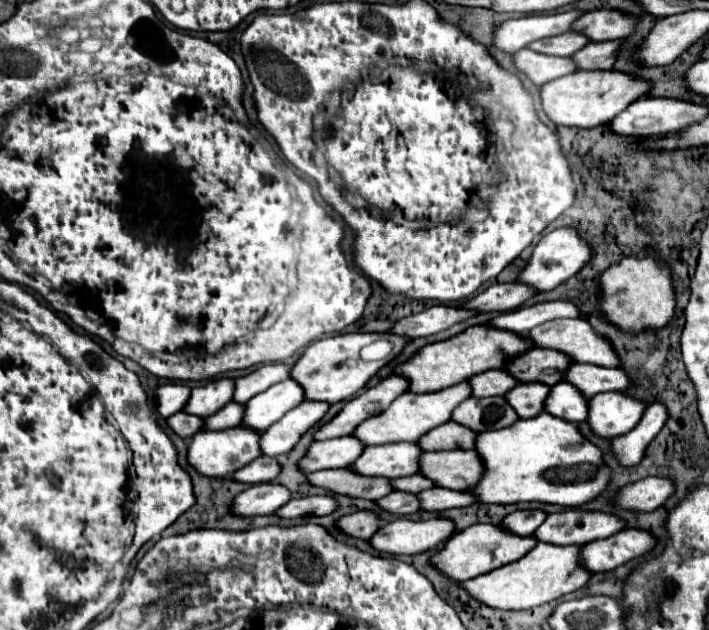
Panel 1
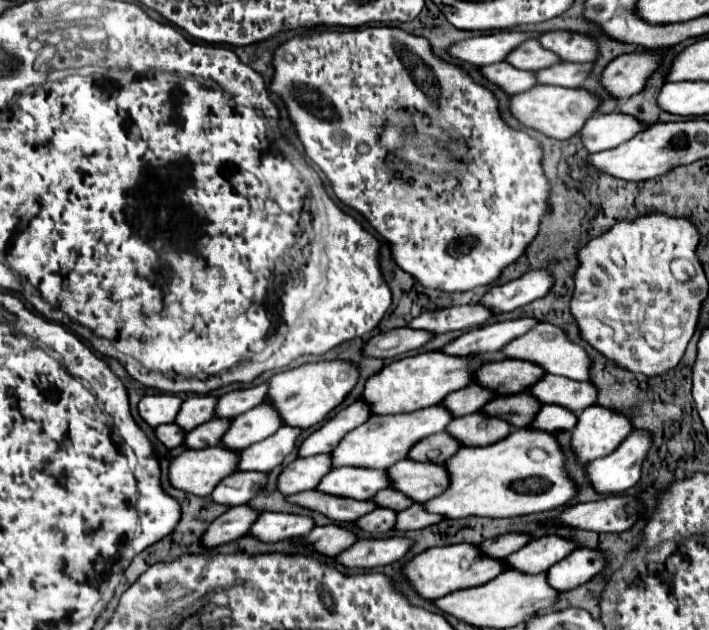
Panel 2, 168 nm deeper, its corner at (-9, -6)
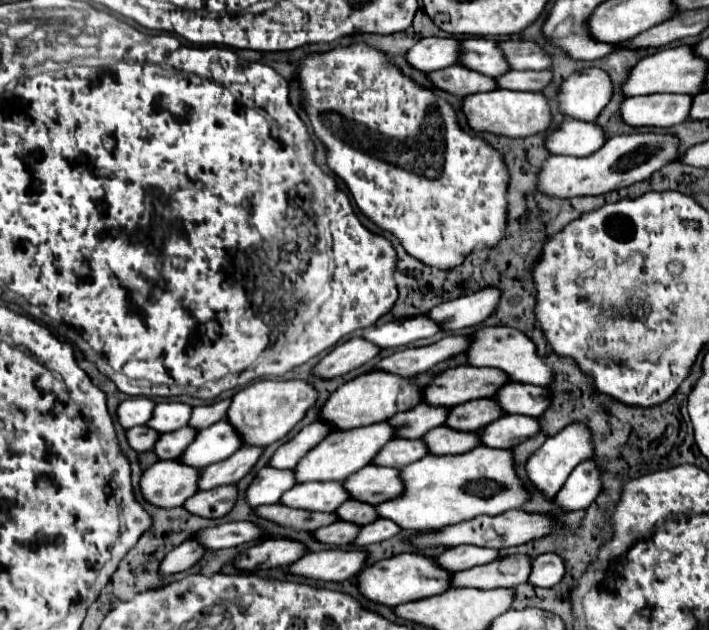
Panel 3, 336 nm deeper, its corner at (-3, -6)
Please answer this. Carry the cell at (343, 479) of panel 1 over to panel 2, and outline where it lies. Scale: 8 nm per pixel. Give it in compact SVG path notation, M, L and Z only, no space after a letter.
M305 490L299 494L287 496L287 502L301 506L301 508L309 508L313 512L319 512L335 522L355 522L357 518L375 510L375 504L369 500L359 502L359 500L351 500L351 498L337 498L337 496L321 494L317 490Z

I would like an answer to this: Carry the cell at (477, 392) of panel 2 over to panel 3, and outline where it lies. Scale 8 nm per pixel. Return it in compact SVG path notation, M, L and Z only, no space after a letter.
M421 402L421 406L415 406L413 410L389 418L389 422L401 422L405 426L401 438L423 438L433 426L445 424L447 416L449 416L447 406L431 406L427 402Z

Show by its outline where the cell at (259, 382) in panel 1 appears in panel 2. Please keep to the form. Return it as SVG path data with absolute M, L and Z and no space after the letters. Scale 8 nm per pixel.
M259 384L259 386L251 386L251 388L243 388L243 390L233 390L217 400L215 418L231 420L231 418L251 410L253 406L259 406L263 402L265 394L267 394L267 384Z

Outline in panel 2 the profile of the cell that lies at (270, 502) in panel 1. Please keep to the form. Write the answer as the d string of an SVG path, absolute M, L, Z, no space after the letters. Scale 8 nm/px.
M235 506L221 514L201 536L201 544L205 548L217 548L227 542L235 542L237 538L245 536L251 524L257 520L261 512L251 510L249 506Z

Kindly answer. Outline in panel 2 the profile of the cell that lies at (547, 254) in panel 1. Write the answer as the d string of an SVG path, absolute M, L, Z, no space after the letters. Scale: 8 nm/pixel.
M531 270L517 280L511 280L503 286L493 286L479 300L481 306L487 306L491 314L511 312L519 306L525 306L533 300L543 298L553 286L553 278L547 270Z

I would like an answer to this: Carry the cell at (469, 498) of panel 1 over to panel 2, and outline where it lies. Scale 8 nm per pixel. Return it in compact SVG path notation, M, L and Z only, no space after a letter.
M413 504L407 510L397 514L395 530L401 530L401 532L405 532L405 530L421 530L425 526L437 524L439 520L443 520L443 518L437 516L437 514L427 514L421 504Z

